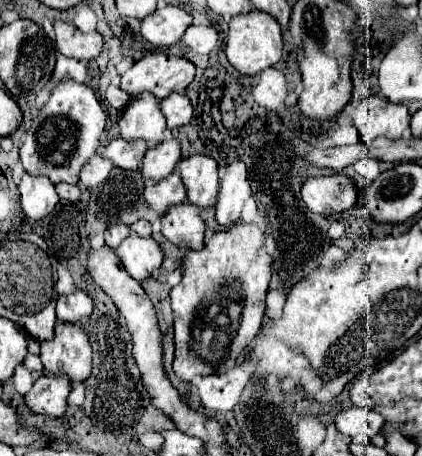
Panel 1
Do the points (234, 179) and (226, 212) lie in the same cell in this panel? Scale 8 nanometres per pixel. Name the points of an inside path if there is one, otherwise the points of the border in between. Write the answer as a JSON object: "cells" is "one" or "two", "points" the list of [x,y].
{"cells":"one","points":[[228,201]]}

